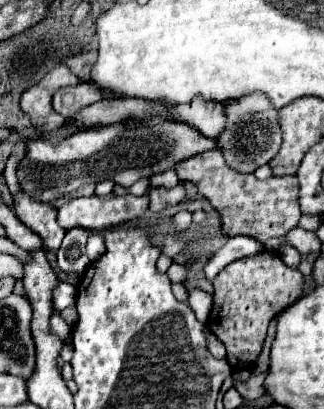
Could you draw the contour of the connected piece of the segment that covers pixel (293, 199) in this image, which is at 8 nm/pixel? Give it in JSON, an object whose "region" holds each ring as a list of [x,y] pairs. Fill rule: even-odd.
{"region":[[[200,152],[192,158],[186,158],[174,166],[178,178],[190,180],[198,186],[200,194],[206,196],[212,206],[222,214],[222,232],[228,236],[246,234],[266,242],[274,236],[284,236],[288,230],[298,226],[298,180],[296,176],[270,176],[258,180],[254,174],[238,172],[226,164],[222,154]]]}

